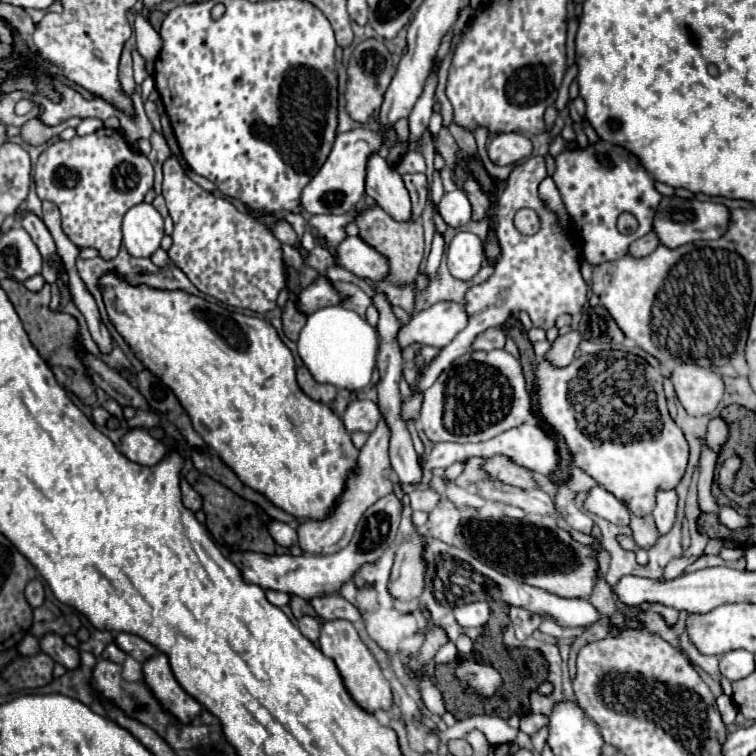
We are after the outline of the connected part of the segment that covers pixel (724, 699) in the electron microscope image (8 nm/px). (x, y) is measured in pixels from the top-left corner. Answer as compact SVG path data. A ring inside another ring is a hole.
M721 695L721 697L717 697L717 709L719 709L719 713L721 713L721 719L725 721L725 725L731 725L731 723L735 721L737 707L733 705L731 697L727 697L727 695Z

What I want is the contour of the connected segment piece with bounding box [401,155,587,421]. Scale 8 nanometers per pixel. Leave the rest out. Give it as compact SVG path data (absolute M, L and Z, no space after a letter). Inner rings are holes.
M541 155L529 157L527 161L519 163L513 173L507 179L505 189L497 197L497 209L495 209L495 223L497 223L497 239L501 245L501 259L495 263L495 273L481 285L471 285L465 293L465 313L469 317L467 327L457 333L457 337L445 345L425 369L417 371L415 389L401 399L401 417L403 421L417 421L423 393L429 389L443 369L447 369L457 357L471 351L471 345L479 333L491 327L505 327L509 319L513 319L517 313L527 311L527 315L533 321L533 327L539 329L551 329L555 327L555 321L559 315L569 313L575 315L583 309L587 301L587 283L581 277L579 271L579 247L573 241L571 235L563 233L557 227L557 217L549 213L543 207L543 201L537 195L537 185L547 175L545 161ZM529 207L537 211L541 219L541 229L535 235L523 235L513 225L513 215L517 209Z

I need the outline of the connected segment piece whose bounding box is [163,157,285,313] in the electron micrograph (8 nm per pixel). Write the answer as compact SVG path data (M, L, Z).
M169 157L163 165L163 197L169 209L169 215L175 223L173 229L173 247L169 249L169 259L177 265L191 283L205 295L211 295L225 305L251 309L255 313L267 313L277 307L277 293L285 287L285 269L281 257L281 243L271 235L271 231L255 221L253 217L241 213L227 199L215 197L213 193L201 189L193 183L181 169L177 157Z

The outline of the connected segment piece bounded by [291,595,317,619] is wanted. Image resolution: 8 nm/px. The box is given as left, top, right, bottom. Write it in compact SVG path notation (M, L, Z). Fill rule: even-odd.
M291 597L291 611L293 611L293 615L299 619L299 617L303 617L303 615L313 615L313 617L317 617L315 615L315 611L311 609L311 605L305 601L305 599L301 599L301 597Z

